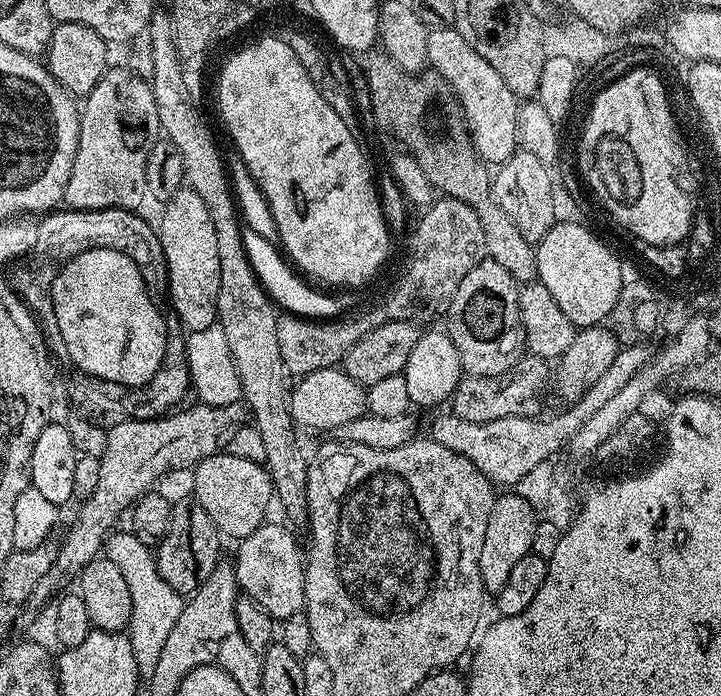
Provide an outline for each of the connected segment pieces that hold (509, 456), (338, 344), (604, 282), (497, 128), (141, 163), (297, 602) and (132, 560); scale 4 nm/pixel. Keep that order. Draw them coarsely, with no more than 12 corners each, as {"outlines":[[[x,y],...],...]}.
{"outlines":[[[620,346],[606,374],[549,420],[432,420],[431,439],[515,486],[551,461],[650,359]],[[277,315],[293,377],[335,368],[374,320]],[[553,224],[538,282],[577,329],[603,325],[626,281],[590,229]],[[455,26],[428,33],[428,62],[489,166],[518,151],[518,98]],[[109,67],[83,97],[62,201],[140,210],[152,85]],[[263,522],[235,546],[236,583],[273,621],[304,611],[305,553]],[[113,531],[106,559],[130,590],[126,629],[141,677],[154,674],[185,597],[153,549]]]}

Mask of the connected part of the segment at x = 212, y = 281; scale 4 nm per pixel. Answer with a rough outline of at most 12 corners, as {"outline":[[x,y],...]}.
{"outline":[[175,192],[158,231],[171,311],[217,323],[219,264],[202,198]]}

